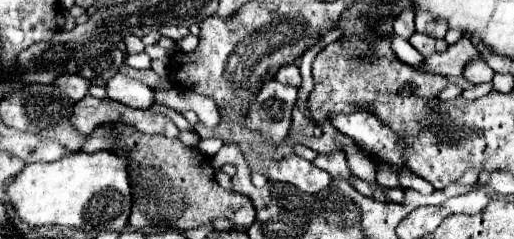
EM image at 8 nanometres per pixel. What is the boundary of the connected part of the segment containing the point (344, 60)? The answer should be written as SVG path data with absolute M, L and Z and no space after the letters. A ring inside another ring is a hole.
M393 33L387 37L341 37L339 41L327 45L313 61L313 81L315 87L309 95L307 107L311 111L311 119L315 125L323 129L321 139L315 139L317 153L343 151L353 145L349 137L341 137L332 124L329 128L329 113L355 113L367 111L369 105L377 99L377 95L419 95L419 97L437 97L447 85L449 79L433 73L423 73L405 65L397 59L391 49Z

